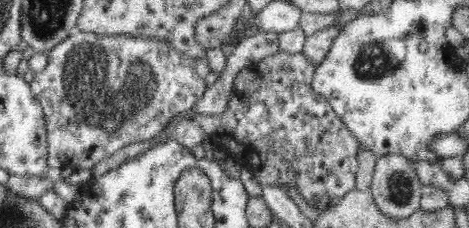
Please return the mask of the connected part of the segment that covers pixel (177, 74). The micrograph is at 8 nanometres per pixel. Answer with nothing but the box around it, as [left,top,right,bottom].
[29,31,210,169]

